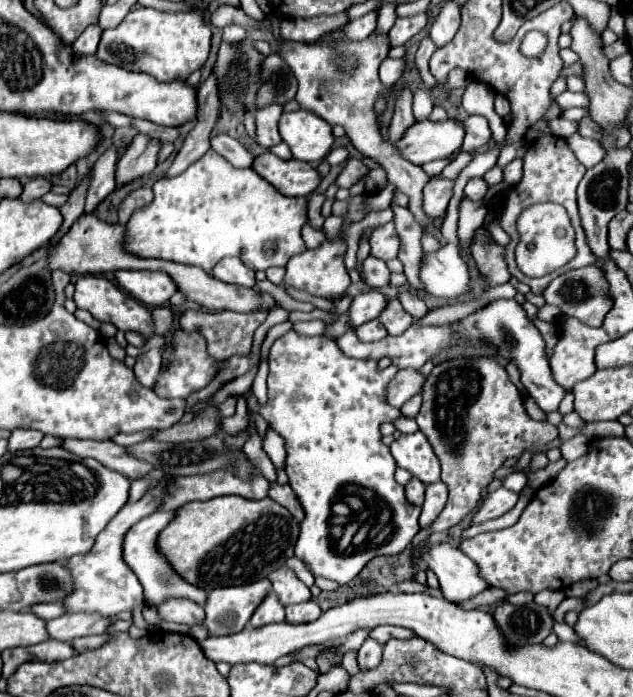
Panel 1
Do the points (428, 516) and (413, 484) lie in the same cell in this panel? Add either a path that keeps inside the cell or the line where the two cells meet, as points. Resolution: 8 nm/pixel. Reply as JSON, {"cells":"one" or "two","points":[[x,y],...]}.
{"cells":"two","points":[[421,506],[424,504],[425,501],[425,490],[427,486]]}

